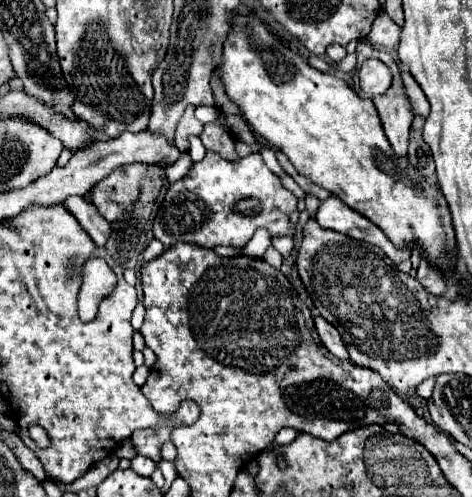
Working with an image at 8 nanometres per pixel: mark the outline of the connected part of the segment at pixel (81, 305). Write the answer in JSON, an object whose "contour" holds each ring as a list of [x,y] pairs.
{"contour":[[[89,259],[81,267],[81,289],[77,297],[77,309],[81,321],[91,321],[97,315],[97,305],[101,297],[113,291],[117,279],[105,279],[105,263],[89,263]]]}

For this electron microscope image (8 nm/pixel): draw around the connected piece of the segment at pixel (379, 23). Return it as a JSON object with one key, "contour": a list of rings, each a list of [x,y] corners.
{"contour":[[[381,11],[379,17],[375,19],[369,35],[367,35],[367,41],[373,47],[389,47],[389,49],[395,49],[399,45],[399,41],[401,41],[401,27],[395,25],[385,11]]]}

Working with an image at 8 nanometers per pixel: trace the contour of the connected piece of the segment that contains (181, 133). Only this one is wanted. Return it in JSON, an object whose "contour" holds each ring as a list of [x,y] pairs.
{"contour":[[[189,105],[189,109],[185,109],[185,113],[183,113],[183,117],[179,119],[177,129],[175,129],[175,145],[177,145],[181,151],[187,151],[187,149],[189,149],[187,137],[189,137],[189,135],[201,135],[201,129],[203,129],[203,123],[195,119],[193,109],[195,109],[193,105]]]}

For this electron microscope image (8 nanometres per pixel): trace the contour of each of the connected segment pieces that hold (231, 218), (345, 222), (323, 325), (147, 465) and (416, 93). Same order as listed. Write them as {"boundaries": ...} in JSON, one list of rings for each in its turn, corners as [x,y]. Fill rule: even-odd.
{"boundaries":[[[[207,151],[199,163],[191,165],[183,179],[169,185],[153,221],[153,235],[165,247],[175,243],[193,243],[207,249],[215,245],[245,247],[259,227],[267,229],[271,237],[293,237],[295,227],[291,225],[289,215],[295,209],[295,195],[283,187],[279,175],[267,169],[259,153],[229,161]]],[[[329,197],[329,201],[323,201],[319,205],[315,221],[325,229],[333,229],[333,231],[339,231],[339,233],[343,233],[347,237],[367,241],[367,243],[373,243],[373,245],[381,247],[395,265],[399,265],[401,261],[411,259],[411,249],[395,247],[377,225],[373,225],[361,213],[349,209],[337,197]]],[[[315,315],[313,321],[315,321],[315,327],[317,327],[317,333],[319,333],[321,343],[323,343],[335,357],[339,357],[339,359],[349,359],[349,355],[345,353],[345,345],[343,345],[343,341],[341,341],[339,331],[337,331],[329,321],[325,321],[321,315]]],[[[135,455],[133,459],[131,459],[131,469],[137,473],[137,475],[141,475],[141,477],[151,477],[151,473],[155,471],[155,463],[153,461],[149,461],[147,457],[141,457],[141,455]]],[[[401,71],[401,79],[403,79],[403,87],[405,87],[405,93],[407,93],[407,99],[409,99],[409,103],[411,103],[413,115],[427,117],[427,115],[429,115],[429,103],[427,103],[425,93],[421,91],[419,83],[411,77],[409,71]]]]}

